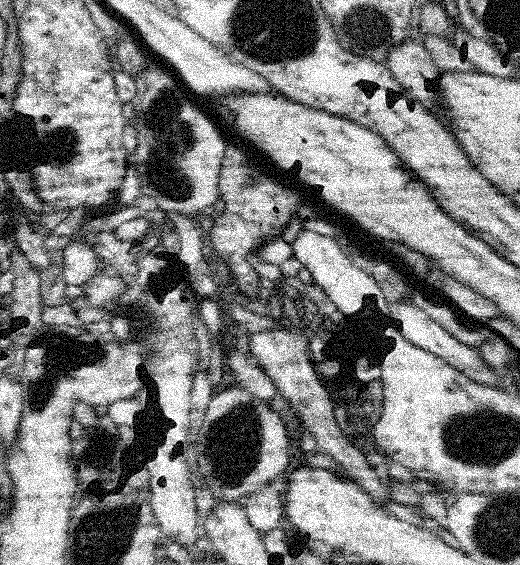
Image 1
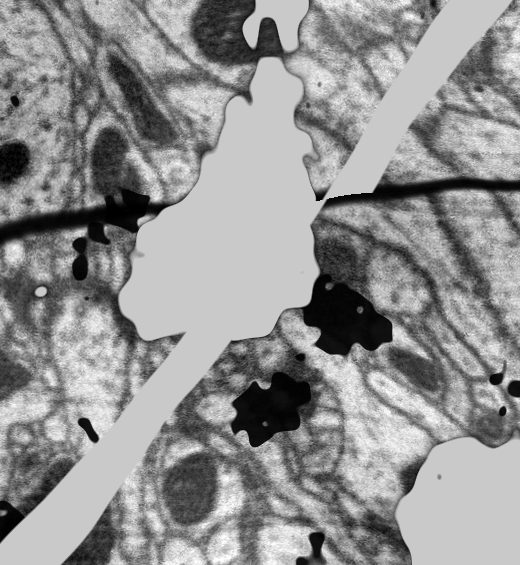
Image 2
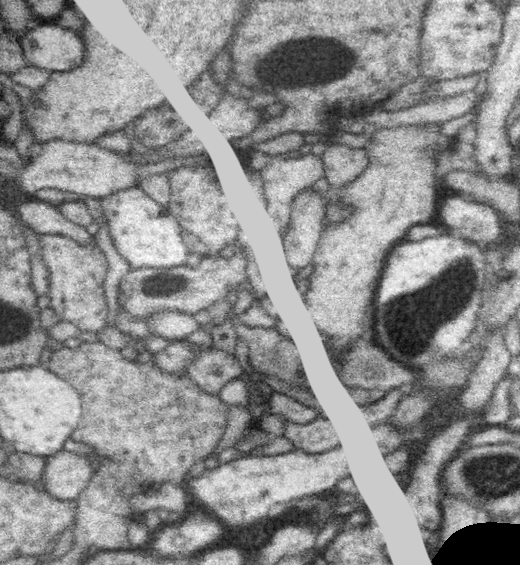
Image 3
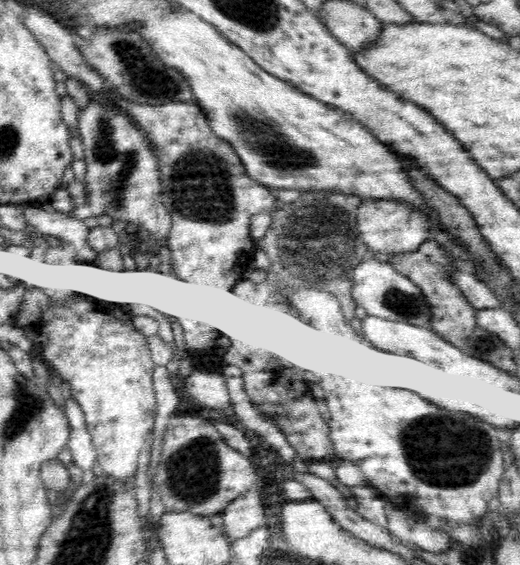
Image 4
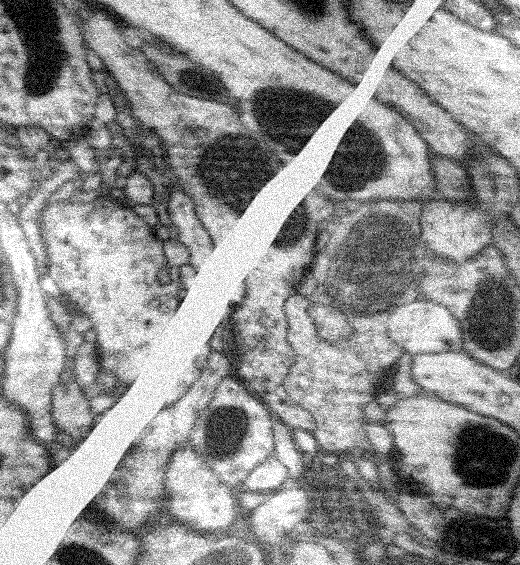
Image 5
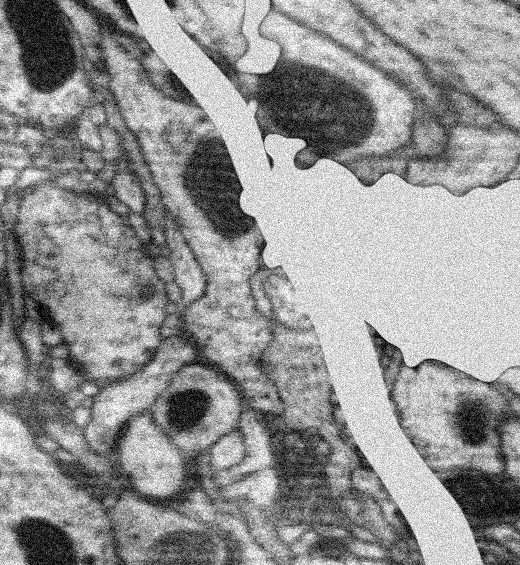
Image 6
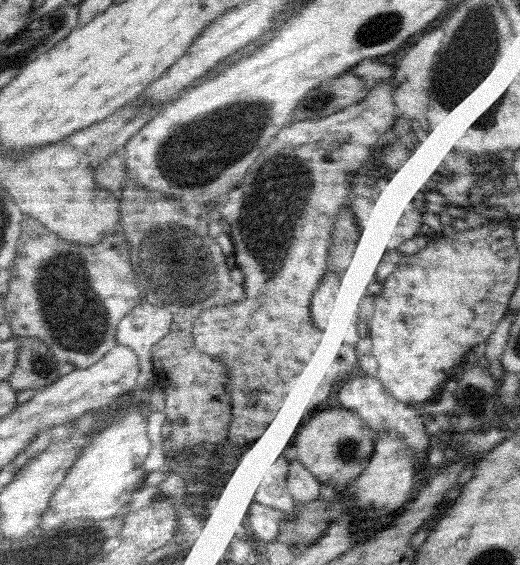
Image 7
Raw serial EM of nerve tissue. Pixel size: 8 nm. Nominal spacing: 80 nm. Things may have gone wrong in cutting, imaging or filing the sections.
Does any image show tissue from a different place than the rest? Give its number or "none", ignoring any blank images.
3

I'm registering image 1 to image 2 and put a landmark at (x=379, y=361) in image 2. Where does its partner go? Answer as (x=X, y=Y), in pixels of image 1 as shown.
(x=413, y=299)

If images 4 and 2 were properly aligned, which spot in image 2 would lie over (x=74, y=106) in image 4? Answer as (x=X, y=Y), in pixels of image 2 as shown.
(x=87, y=124)

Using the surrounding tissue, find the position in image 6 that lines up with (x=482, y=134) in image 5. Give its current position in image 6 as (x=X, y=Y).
(x=478, y=104)

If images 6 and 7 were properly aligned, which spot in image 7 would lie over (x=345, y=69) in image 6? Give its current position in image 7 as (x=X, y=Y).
(x=184, y=115)

